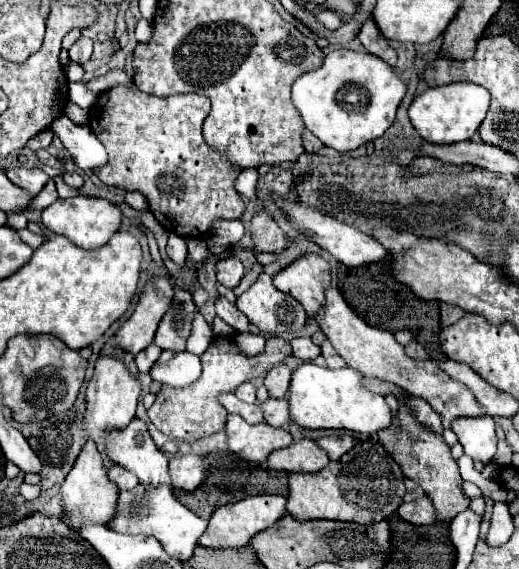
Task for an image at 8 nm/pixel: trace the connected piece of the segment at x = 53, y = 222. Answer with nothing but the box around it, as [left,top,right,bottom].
[42,195,122,249]

